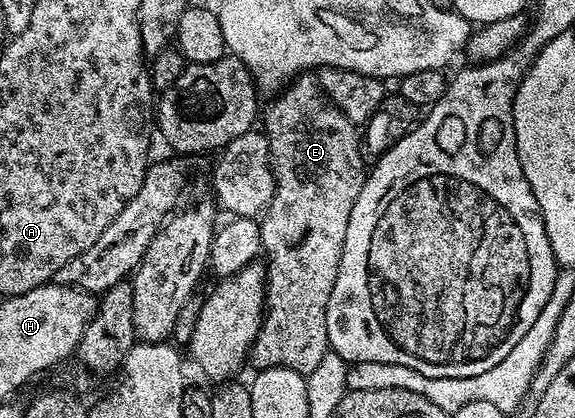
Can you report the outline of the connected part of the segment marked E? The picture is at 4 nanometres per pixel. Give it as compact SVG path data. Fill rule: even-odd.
M298 75L294 77L270 101L273 102L266 109L264 106L263 109L263 121L265 117L263 132L265 138L269 140L269 162L273 165L273 197L269 201L269 206L265 208L264 213L260 214L259 217L261 248L265 266L265 316L261 319L261 329L257 333L257 338L253 340L251 357L252 360L257 360L258 366L261 367L293 369L296 373L307 375L311 371L315 371L315 367L319 367L323 355L330 352L329 336L327 335L327 303L331 299L331 291L335 287L335 279L339 275L339 263L341 262L341 252L347 235L347 223L351 219L351 207L355 207L355 199L359 199L359 191L363 187L367 176L367 164L365 165L363 141L359 136L358 126L348 121L345 114L326 98L316 76Z

